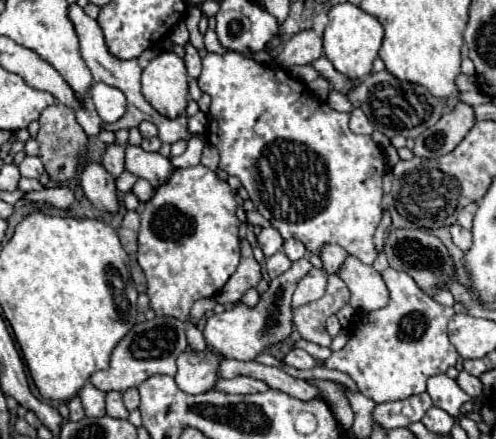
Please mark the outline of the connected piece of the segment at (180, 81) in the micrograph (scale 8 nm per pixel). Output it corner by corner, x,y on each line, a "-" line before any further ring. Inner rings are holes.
162,52
142,72
142,94
166,118
178,118
188,104
188,74
184,60

